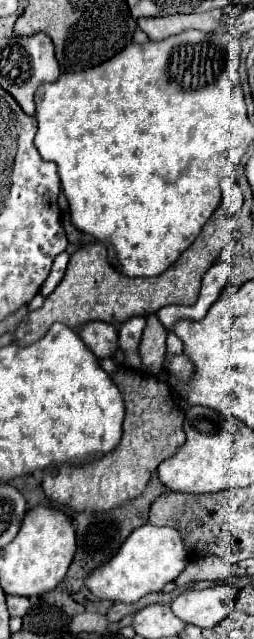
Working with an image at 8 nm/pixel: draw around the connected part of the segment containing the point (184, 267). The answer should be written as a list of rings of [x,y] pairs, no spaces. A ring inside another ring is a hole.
[[[221,208],[211,216],[211,220],[203,226],[203,232],[179,256],[179,260],[155,278],[127,278],[115,272],[115,268],[111,268],[107,262],[107,250],[103,248],[103,244],[89,244],[79,248],[69,258],[69,268],[61,284],[45,298],[41,308],[27,315],[16,330],[18,345],[26,346],[37,342],[55,322],[61,322],[69,328],[81,328],[91,320],[93,322],[101,320],[119,326],[133,316],[149,316],[169,304],[181,304],[181,306],[195,304],[203,274],[217,262],[221,250],[233,242],[231,232],[217,214],[221,214]]]

